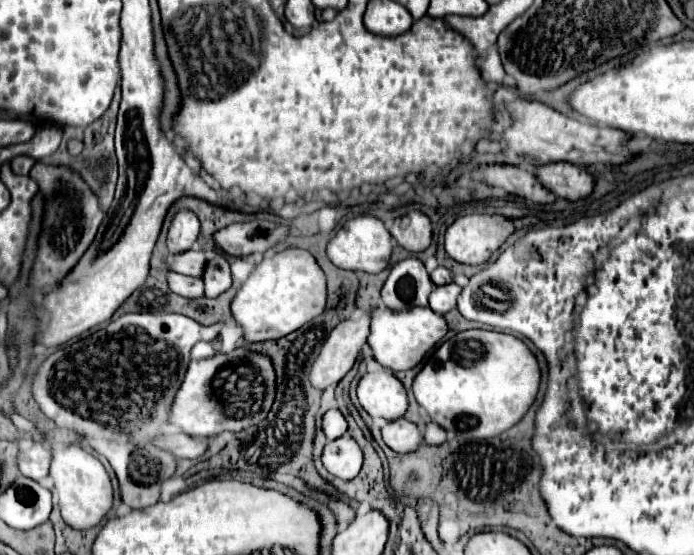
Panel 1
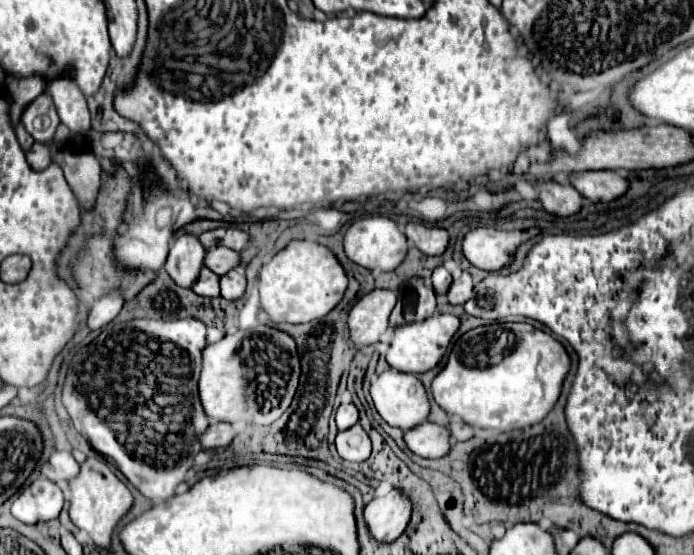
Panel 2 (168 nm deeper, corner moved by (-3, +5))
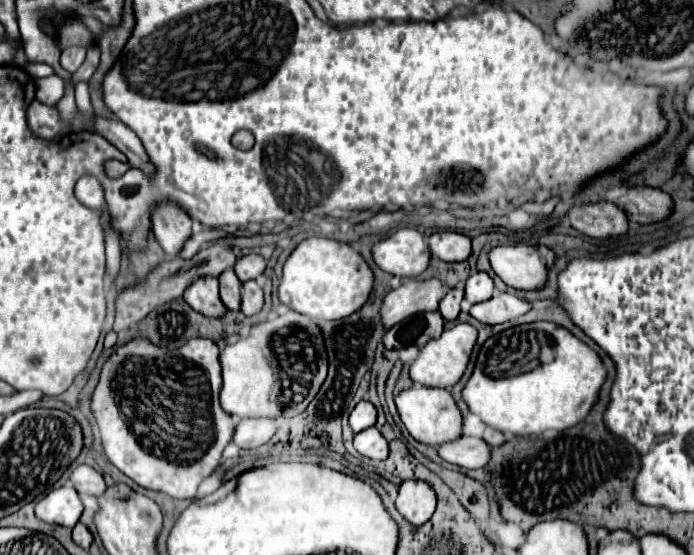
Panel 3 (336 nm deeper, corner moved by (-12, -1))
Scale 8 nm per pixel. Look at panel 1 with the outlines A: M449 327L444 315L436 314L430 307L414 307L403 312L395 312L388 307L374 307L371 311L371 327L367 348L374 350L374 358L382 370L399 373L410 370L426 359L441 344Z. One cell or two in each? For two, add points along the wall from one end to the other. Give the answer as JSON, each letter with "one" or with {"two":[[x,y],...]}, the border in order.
{"A":"one"}

